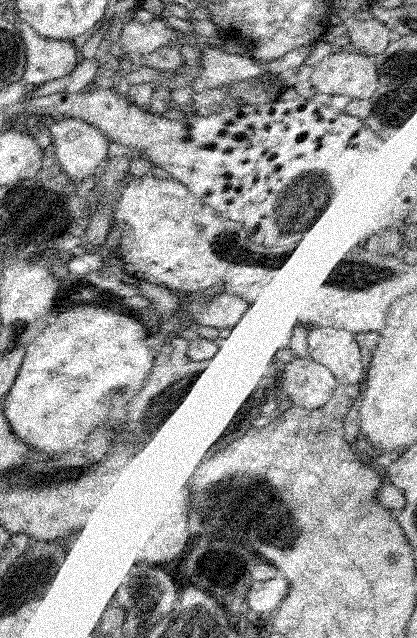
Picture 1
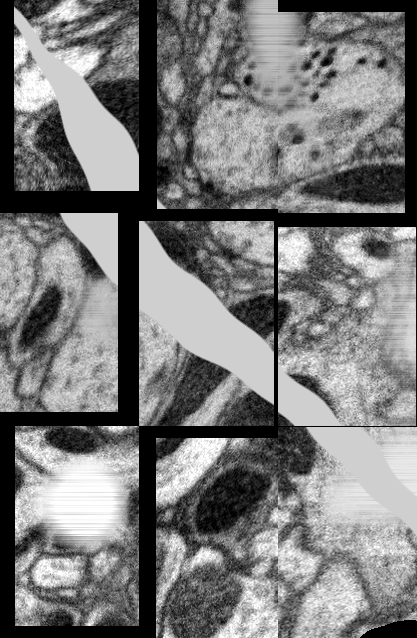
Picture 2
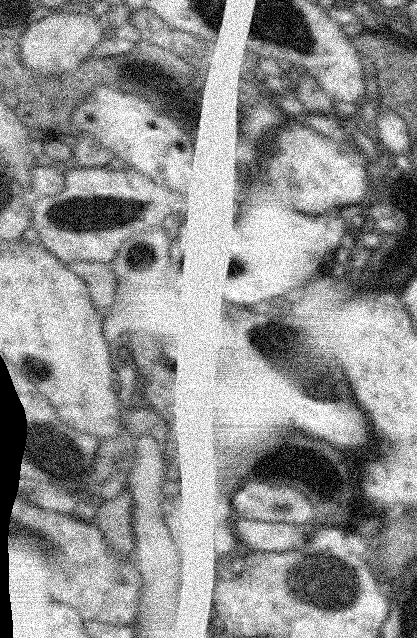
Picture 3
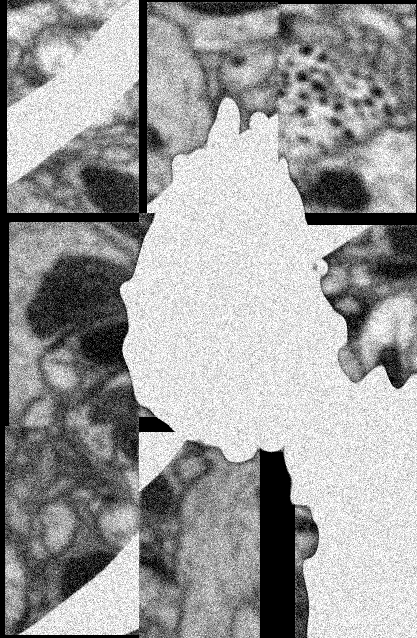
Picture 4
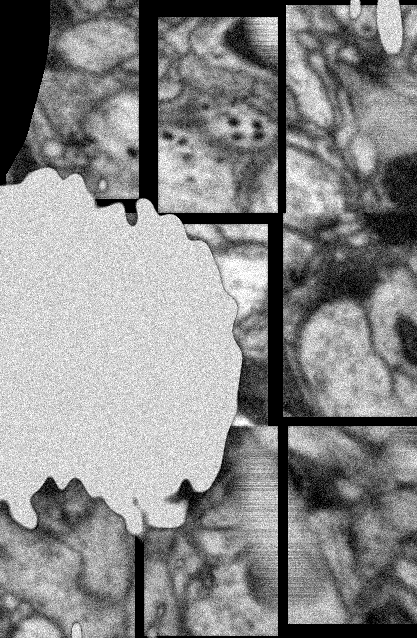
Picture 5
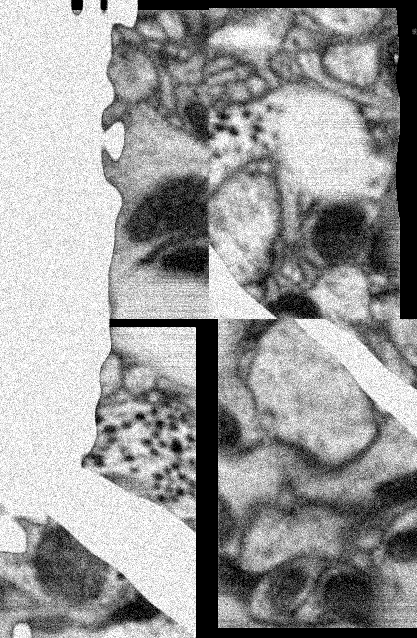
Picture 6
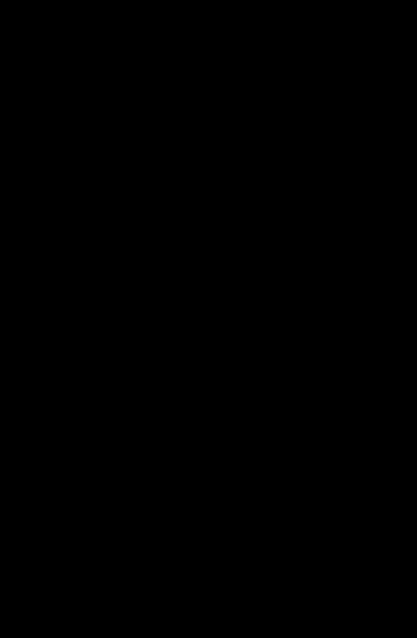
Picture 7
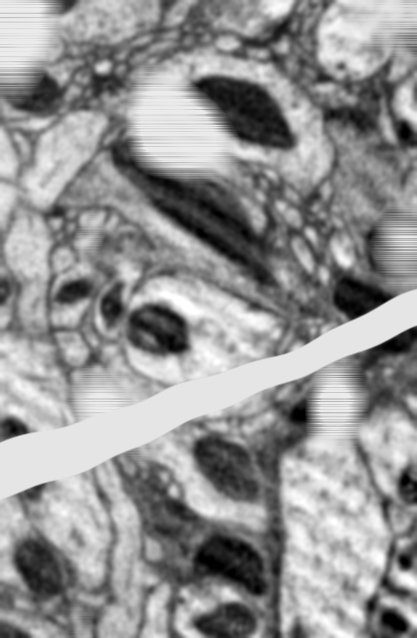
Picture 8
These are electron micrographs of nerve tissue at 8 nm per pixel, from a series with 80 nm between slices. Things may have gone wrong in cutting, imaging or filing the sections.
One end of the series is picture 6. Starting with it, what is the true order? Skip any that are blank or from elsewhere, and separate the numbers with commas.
6, 1, 4, 2, 5, 3, 8

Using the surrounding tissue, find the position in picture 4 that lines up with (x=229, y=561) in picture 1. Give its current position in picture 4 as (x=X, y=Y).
(x=91, y=343)

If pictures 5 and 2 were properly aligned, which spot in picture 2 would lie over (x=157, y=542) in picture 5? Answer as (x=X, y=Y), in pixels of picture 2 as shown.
(x=332, y=516)

